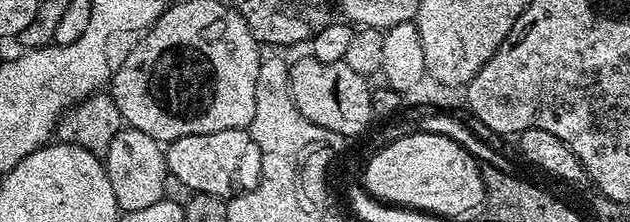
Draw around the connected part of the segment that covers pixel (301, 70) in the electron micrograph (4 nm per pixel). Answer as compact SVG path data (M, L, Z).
M303 54L290 64L290 93L292 102L308 122L340 134L343 138L358 136L370 120L375 119L370 101L372 91L367 77L356 74L344 61L320 62L315 56Z

